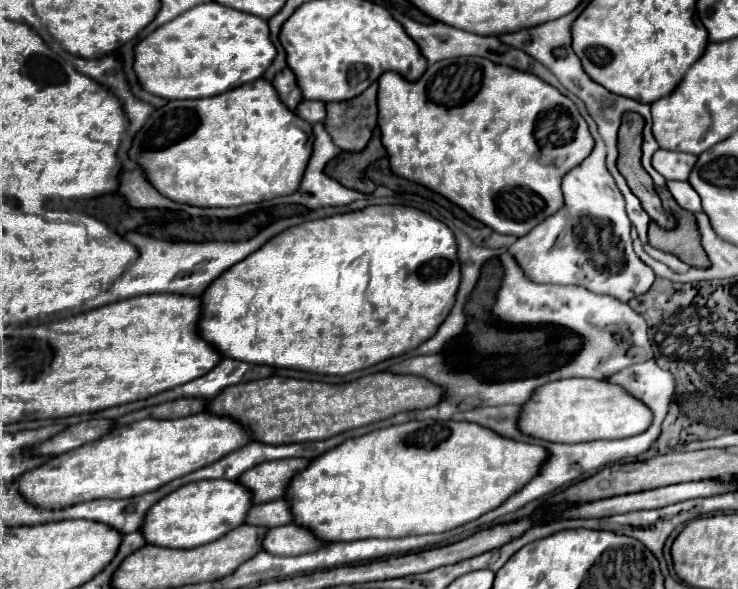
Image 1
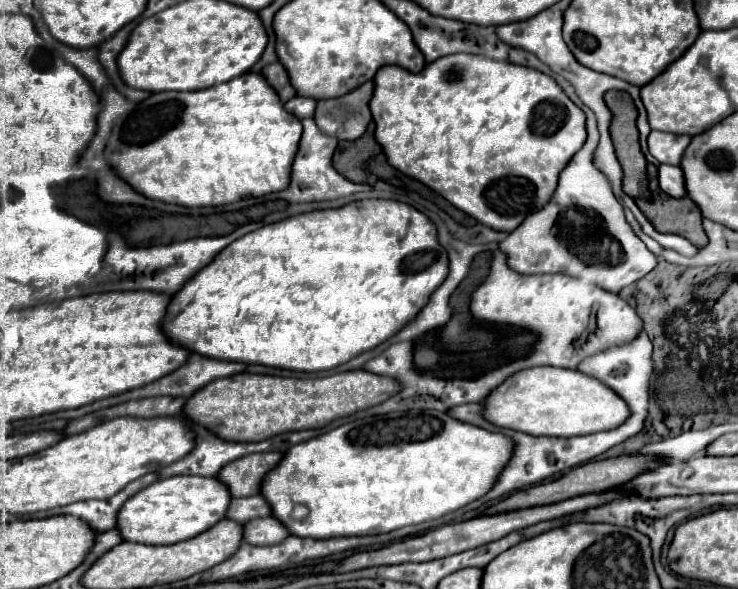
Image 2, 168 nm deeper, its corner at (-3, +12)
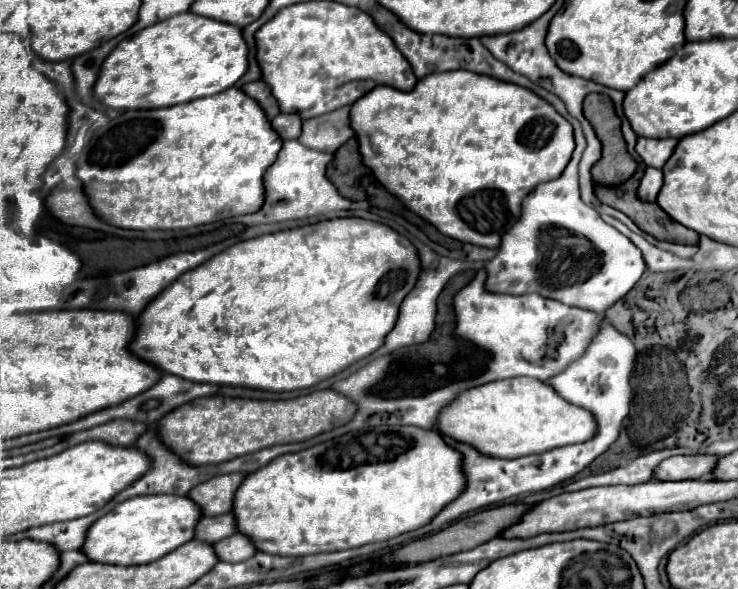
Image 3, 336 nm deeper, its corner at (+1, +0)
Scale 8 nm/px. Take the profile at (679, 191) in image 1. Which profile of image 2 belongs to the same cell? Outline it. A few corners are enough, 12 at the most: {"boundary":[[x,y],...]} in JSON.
{"boundary":[[659,166],[659,188],[677,198],[687,196],[679,166]]}

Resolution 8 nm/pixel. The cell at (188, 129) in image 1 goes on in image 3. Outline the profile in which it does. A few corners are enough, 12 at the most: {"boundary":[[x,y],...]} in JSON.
{"boundary":[[241,88],[127,110],[79,156],[113,226],[257,212],[283,140]]}

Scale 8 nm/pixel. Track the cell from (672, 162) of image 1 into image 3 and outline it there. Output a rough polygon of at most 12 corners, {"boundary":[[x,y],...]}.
{"boundary":[[637,140],[647,166],[663,168],[677,140]]}

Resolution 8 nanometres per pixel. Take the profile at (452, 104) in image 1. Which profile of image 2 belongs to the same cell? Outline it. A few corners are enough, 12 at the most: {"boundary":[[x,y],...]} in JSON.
{"boundary":[[379,68],[387,162],[493,230],[587,138],[533,68]]}

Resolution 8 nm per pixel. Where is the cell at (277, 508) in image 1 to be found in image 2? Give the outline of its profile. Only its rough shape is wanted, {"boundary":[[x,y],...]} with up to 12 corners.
{"boundary":[[263,496],[233,498],[225,516],[245,524],[271,514]]}

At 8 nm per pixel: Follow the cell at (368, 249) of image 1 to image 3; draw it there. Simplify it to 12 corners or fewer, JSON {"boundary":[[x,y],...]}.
{"boundary":[[383,222],[265,234],[185,272],[131,350],[311,388],[381,348],[421,260]]}

